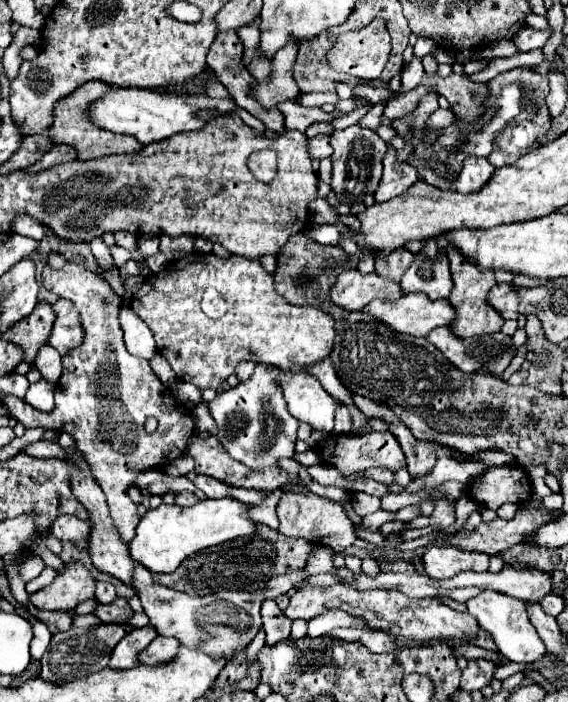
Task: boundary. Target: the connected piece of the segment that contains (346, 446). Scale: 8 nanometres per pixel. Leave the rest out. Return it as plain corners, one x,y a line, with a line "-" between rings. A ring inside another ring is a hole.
373,431
373,433
365,433
365,435
347,435
347,433
335,435
335,433
331,433
319,443
317,453
321,455
321,461
325,465
335,467
341,473
341,477
349,477
351,473
361,473
361,471
367,471
377,465
385,465
391,471
397,471
403,465
407,465
397,439
389,431
385,431
385,433

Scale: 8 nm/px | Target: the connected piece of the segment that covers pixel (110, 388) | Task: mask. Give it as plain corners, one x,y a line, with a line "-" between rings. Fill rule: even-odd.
65,263
59,271
45,265
41,277
47,291
69,299
79,309
85,341
79,349
73,349
67,357
63,357
63,375
57,383
59,387
55,387
53,411
35,411
27,407
23,399
3,399
3,405
9,409
11,417
25,427
43,427
59,433
65,431
75,439
77,451
91,467
95,481
107,497
109,511
119,527
121,539
129,543
129,539
135,537
139,513
137,505
127,497
127,489
135,485
141,471
157,469
185,455
187,441
195,433
195,421
185,405
173,398
171,401
167,387
155,377
149,361
135,359
125,349
123,331
117,319
121,297
115,295
103,277
77,263
-
147,417
155,417
159,421
153,435
143,429

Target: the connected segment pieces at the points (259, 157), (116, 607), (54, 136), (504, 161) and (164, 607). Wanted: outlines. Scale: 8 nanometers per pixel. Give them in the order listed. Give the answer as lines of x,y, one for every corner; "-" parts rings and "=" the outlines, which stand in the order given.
271,149
255,151
247,159
247,167
255,177
261,177
261,181
271,181
277,173
277,159
=
117,597
113,605
99,605
93,609
93,615
97,615
103,623
125,623
127,617
131,617
131,609
127,605
127,599
=
87,81
81,87
77,87
73,93
69,93
67,97
63,97
61,101
57,101
55,109
53,109
53,123
51,123
51,141
55,145
71,145
77,151
77,159
95,159
95,157
105,157
105,155
113,155
113,153
135,153
139,151
139,143
135,143
135,139
117,139
117,135
111,135
107,131
99,131
97,127
91,127
91,123
87,123
87,119
83,119
83,107
87,107
87,103
95,103
95,99
99,95
103,95
107,83
99,83
99,81
=
497,149
497,151
493,151
493,153
489,155
489,161
491,161
495,167
501,167
501,165
511,165
511,163
515,163
517,157
519,157
519,155
501,155
501,151
=
135,563
135,587
139,589
143,611
155,631
163,637
175,637
185,647
207,651
211,659
225,659
225,663
231,663
235,659
235,653
243,651
259,633
259,609
263,599
275,599
305,579
305,571
295,571
293,575
281,575
271,579
263,591
219,591
205,597
191,597
163,585
155,585
153,575
145,567
139,567
139,563

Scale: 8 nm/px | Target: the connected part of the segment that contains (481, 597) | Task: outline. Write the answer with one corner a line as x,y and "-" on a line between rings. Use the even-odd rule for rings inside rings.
483,591
477,597
467,601
467,611
477,619
479,627
483,627
485,631
491,633
493,641
499,647
499,653
505,655
509,661
533,663
547,653
543,641
539,639
535,627
529,621
529,615
525,611
525,603
521,599
511,599
509,595
503,595
497,591

